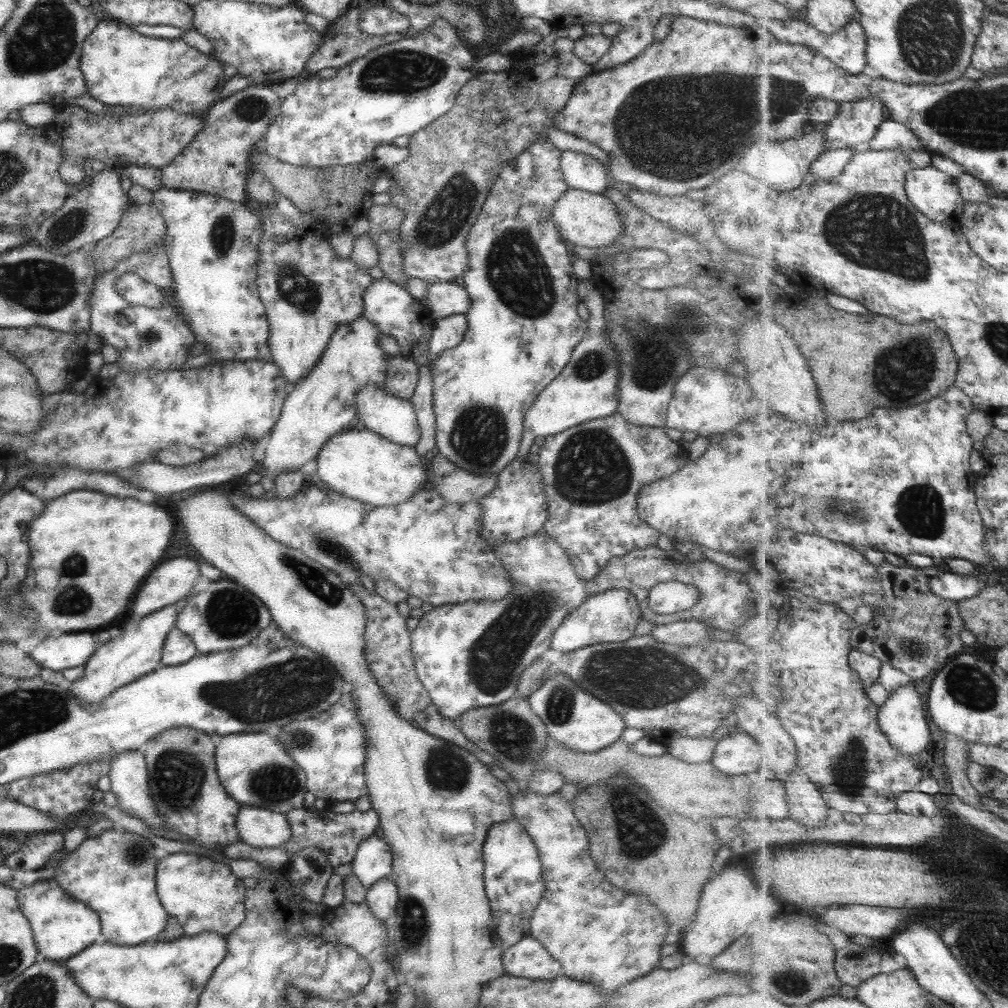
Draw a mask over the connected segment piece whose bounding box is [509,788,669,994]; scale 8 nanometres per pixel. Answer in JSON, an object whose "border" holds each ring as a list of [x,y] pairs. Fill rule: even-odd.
{"border":[[[513,788],[509,806],[512,818],[521,824],[521,828],[537,849],[545,883],[542,898],[528,918],[527,936],[537,940],[549,956],[560,964],[560,974],[592,984],[602,993],[609,994],[617,987],[657,969],[659,949],[669,931],[668,923],[649,902],[635,898],[634,894],[623,894],[621,889],[615,888],[604,879],[603,873],[597,870],[589,856],[586,830],[580,828],[570,802],[565,801],[559,792],[543,797],[527,789]]]}

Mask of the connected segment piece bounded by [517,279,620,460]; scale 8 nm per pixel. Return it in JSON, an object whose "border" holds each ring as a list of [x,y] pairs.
{"border":[[[586,279],[578,282],[577,287],[575,287],[575,294],[579,302],[583,303],[587,311],[589,311],[589,319],[586,322],[586,335],[573,348],[568,364],[561,369],[561,372],[549,384],[545,385],[545,388],[541,389],[541,392],[535,397],[533,404],[530,404],[527,412],[525,412],[522,421],[523,433],[518,442],[517,459],[525,459],[529,446],[533,444],[535,437],[555,435],[565,431],[567,428],[575,427],[577,424],[600,419],[616,412],[618,403],[617,385],[620,374],[617,368],[617,356],[615,356],[613,348],[609,348],[610,342],[608,341],[607,328],[605,328],[606,321],[603,319],[603,298],[601,297],[601,292],[598,292],[593,287],[590,279]]]}

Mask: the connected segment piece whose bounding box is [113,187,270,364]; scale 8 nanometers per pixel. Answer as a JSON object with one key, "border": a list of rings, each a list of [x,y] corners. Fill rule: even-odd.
{"border":[[[159,187],[155,192],[152,192],[151,201],[148,202],[157,212],[162,216],[166,229],[163,237],[164,240],[164,253],[168,258],[168,267],[170,270],[170,278],[173,281],[171,285],[171,293],[161,293],[161,289],[150,286],[148,283],[138,281],[132,273],[122,274],[115,281],[113,288],[116,289],[117,294],[127,302],[127,304],[137,306],[147,306],[149,308],[155,308],[161,306],[161,304],[167,304],[167,306],[173,307],[173,310],[177,310],[177,314],[181,314],[181,318],[185,320],[185,326],[194,334],[195,341],[205,342],[207,345],[205,352],[211,356],[211,363],[220,362],[243,362],[245,360],[257,360],[257,361],[270,361],[269,349],[267,349],[267,335],[268,335],[268,323],[266,320],[263,304],[259,301],[257,296],[257,288],[255,288],[256,279],[256,262],[258,259],[258,244],[260,241],[260,220],[258,216],[253,212],[248,204],[233,202],[215,196],[203,191],[192,191],[187,189],[164,189]]]}

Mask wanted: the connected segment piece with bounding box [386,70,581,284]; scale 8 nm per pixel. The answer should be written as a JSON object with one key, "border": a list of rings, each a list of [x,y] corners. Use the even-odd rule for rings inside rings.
{"border":[[[506,70],[475,73],[459,88],[452,107],[445,114],[407,138],[407,156],[386,171],[388,204],[404,214],[398,228],[398,240],[406,278],[418,278],[423,283],[434,284],[453,282],[455,276],[463,274],[467,266],[465,239],[468,230],[479,214],[487,188],[494,183],[499,167],[537,136],[544,135],[547,128],[556,128],[554,116],[565,106],[573,86],[580,80],[554,76],[537,84]]]}

